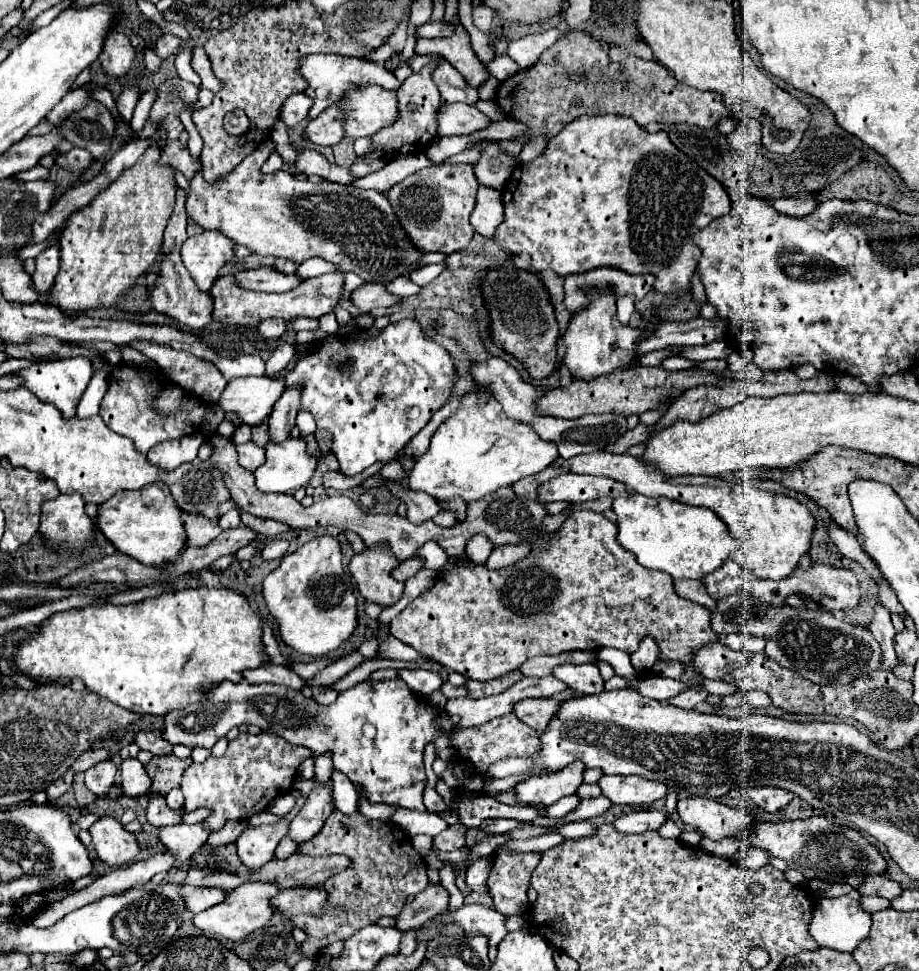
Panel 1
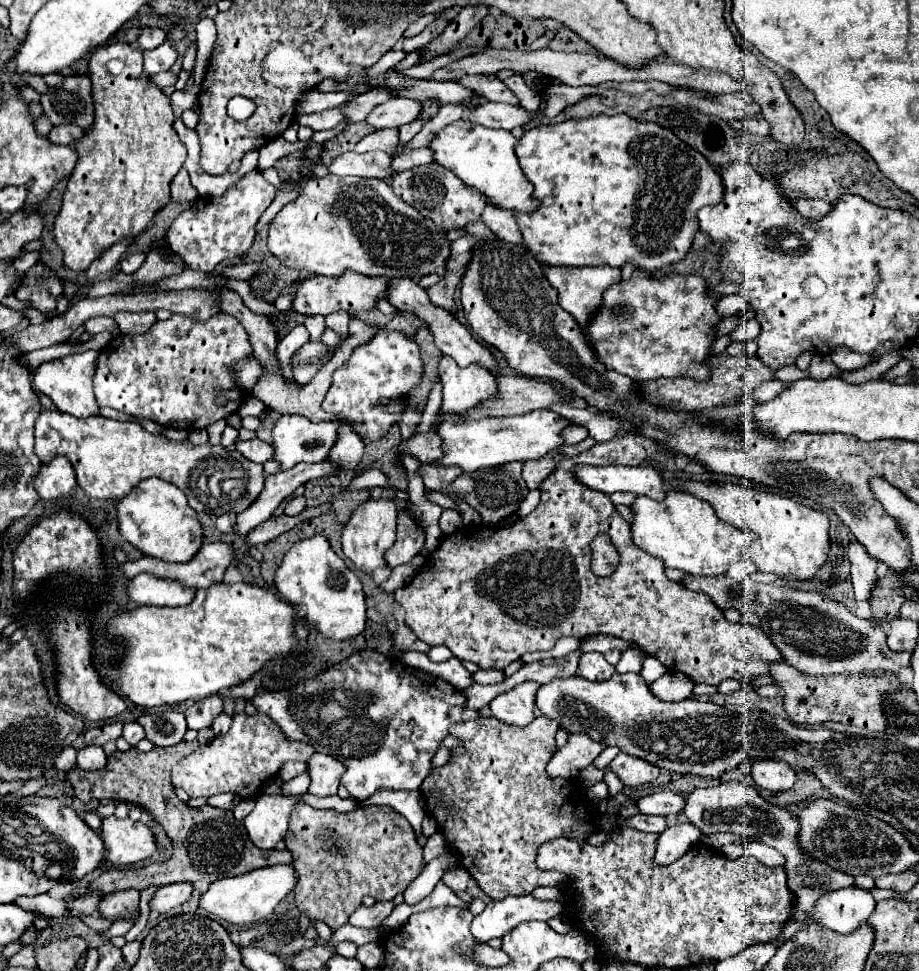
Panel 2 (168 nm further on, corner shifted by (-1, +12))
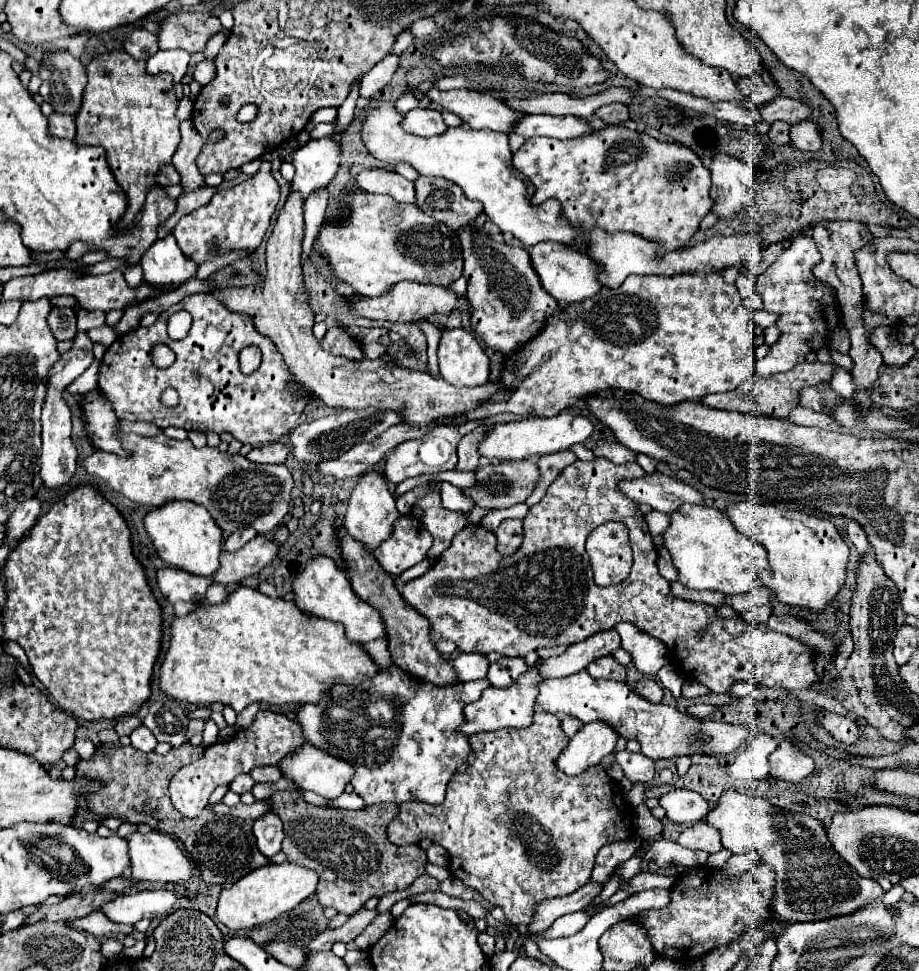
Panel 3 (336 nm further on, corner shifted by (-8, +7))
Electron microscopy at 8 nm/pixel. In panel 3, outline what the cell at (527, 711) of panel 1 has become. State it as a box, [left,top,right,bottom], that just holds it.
[460,667,542,735]

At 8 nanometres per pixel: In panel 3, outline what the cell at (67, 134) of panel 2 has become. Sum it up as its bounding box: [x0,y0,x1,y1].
[48,113,76,141]

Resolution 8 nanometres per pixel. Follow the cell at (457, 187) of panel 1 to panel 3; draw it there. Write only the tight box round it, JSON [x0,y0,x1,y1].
[414,175,484,231]

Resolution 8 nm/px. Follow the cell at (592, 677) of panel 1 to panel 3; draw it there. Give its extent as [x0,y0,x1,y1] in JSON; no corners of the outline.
[586,657,626,681]

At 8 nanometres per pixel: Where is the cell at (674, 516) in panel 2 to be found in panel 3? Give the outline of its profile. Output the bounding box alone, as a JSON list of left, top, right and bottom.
[660,503,768,595]

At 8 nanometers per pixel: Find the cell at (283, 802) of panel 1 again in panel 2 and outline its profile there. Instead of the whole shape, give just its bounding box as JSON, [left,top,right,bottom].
[287,770,310,794]

